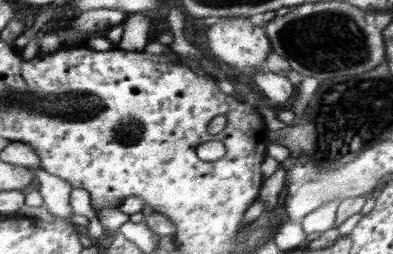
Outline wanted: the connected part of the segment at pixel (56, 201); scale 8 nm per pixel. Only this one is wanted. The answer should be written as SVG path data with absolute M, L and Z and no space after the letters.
M36 168L35 172L40 183L38 193L43 199L41 208L55 217L69 220L73 213L69 206L70 194L73 190L71 183L42 168Z

